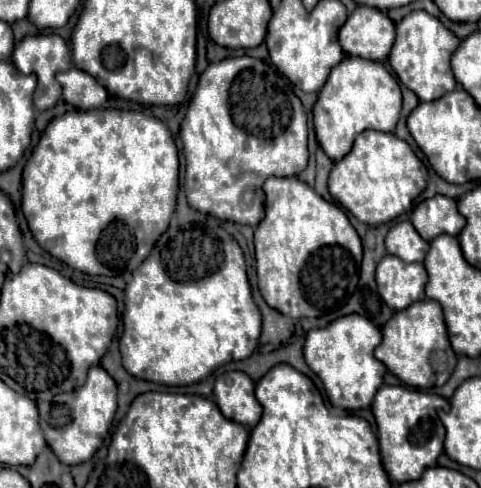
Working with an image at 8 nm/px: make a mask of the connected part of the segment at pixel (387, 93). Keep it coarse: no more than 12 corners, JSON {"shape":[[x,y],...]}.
{"shape":[[344,57],[312,111],[338,161],[366,129],[392,133],[402,107],[378,61]]}

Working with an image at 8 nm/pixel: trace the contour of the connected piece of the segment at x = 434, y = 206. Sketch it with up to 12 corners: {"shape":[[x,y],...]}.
{"shape":[[444,195],[422,201],[412,225],[432,241],[440,233],[458,235],[464,217]]}

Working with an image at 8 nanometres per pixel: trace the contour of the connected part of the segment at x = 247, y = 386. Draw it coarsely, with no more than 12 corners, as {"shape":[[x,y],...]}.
{"shape":[[242,371],[216,379],[214,401],[248,429],[260,421],[254,381]]}

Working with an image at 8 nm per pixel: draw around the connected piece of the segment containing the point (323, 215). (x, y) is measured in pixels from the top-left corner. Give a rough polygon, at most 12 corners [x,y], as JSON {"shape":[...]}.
{"shape":[[298,177],[262,185],[258,289],[294,319],[340,309],[362,243]]}

